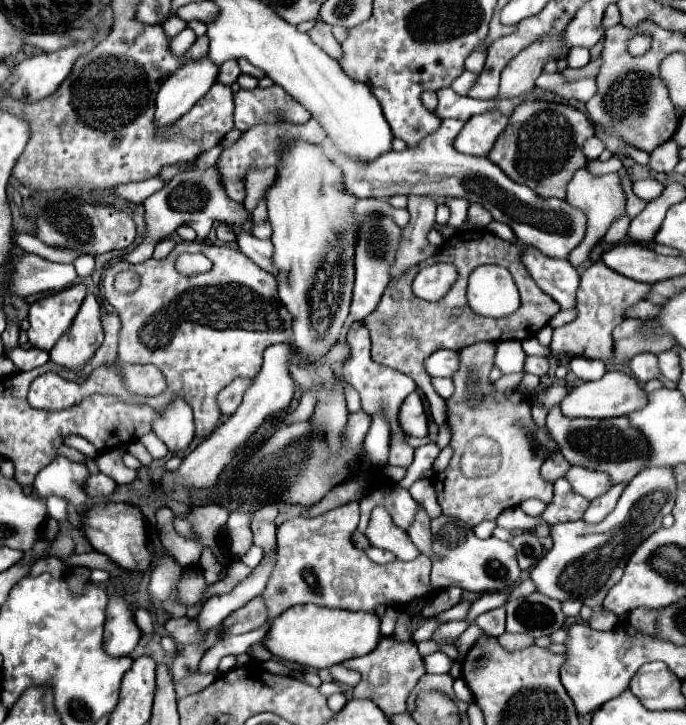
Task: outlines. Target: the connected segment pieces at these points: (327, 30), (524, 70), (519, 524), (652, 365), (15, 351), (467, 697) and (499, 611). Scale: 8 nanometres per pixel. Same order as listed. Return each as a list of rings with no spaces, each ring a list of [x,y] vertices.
[[[315,18],[315,26],[313,26],[307,34],[309,34],[311,40],[313,40],[319,48],[323,48],[331,58],[339,58],[339,56],[341,56],[341,46],[339,46],[339,42],[333,38],[331,26],[325,24],[321,18]]]
[[[561,36],[559,38],[541,38],[531,44],[519,56],[513,58],[511,64],[501,72],[501,98],[523,98],[529,96],[535,88],[535,80],[541,74],[541,68],[547,60],[553,60],[561,54]]]
[[[519,506],[505,510],[505,512],[497,518],[497,526],[509,528],[509,530],[513,530],[513,528],[527,528],[527,526],[541,526],[541,524],[547,524],[547,522],[541,520],[541,518],[531,518],[531,516],[527,516]]]
[[[645,352],[645,354],[637,354],[631,364],[629,364],[633,376],[641,382],[649,382],[653,378],[659,378],[661,372],[657,368],[657,356],[651,354],[651,352]]]
[[[15,346],[15,348],[5,350],[5,356],[7,356],[19,370],[33,370],[33,368],[37,368],[37,366],[43,366],[43,364],[49,360],[49,352],[45,352],[45,350],[37,350],[37,348],[25,350],[25,348],[21,348],[21,346]]]
[[[457,678],[457,680],[455,680],[453,690],[455,690],[455,696],[457,696],[459,700],[463,700],[463,702],[473,702],[473,694],[469,692],[467,684],[463,682],[463,678]]]
[[[495,608],[495,610],[489,610],[489,612],[481,614],[481,616],[477,616],[475,624],[479,628],[483,628],[489,636],[503,634],[505,632],[505,608]]]

